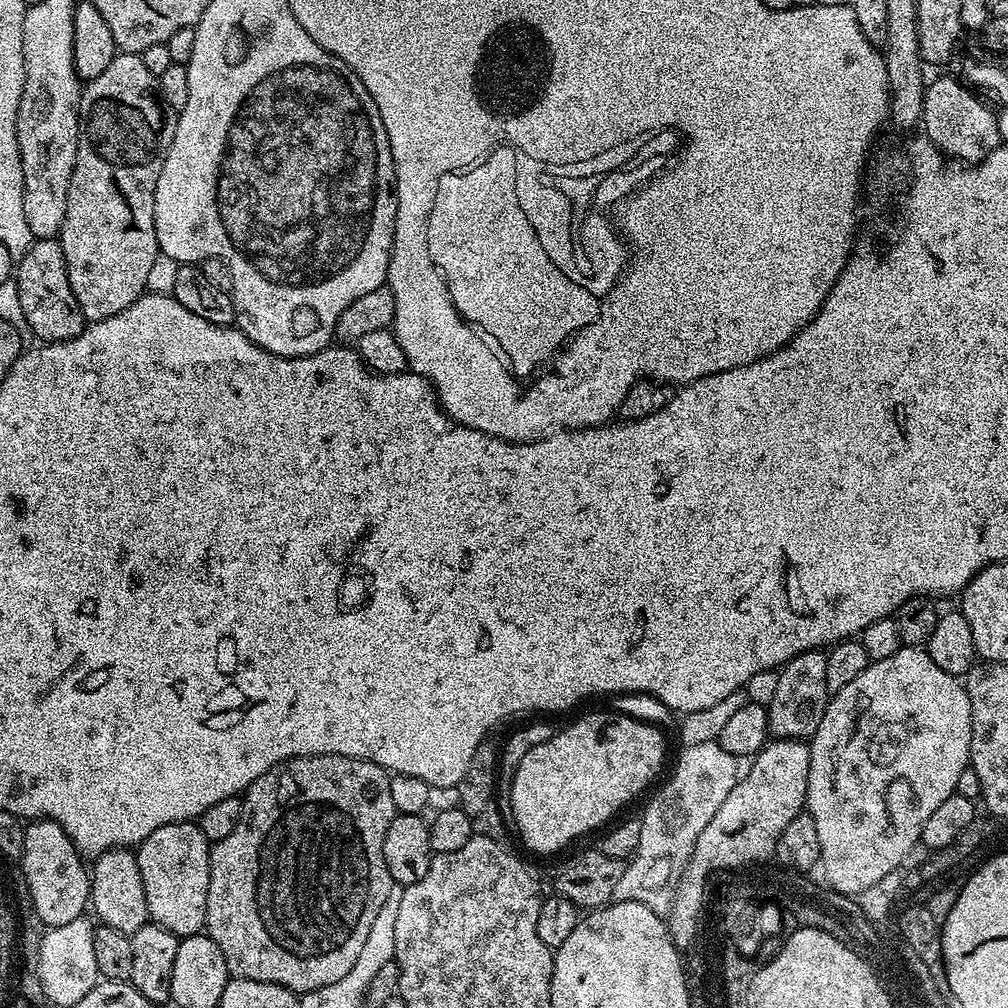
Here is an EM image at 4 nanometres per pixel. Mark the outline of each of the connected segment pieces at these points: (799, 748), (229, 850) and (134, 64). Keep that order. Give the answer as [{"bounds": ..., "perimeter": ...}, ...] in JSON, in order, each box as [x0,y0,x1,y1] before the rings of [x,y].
[{"bounds":[672,739,810,945],"perimeter":[[[773,739],[756,753],[749,764],[752,765],[737,779],[734,790],[726,794],[726,802],[718,806],[718,814],[714,814],[699,834],[693,850],[695,860],[684,876],[683,887],[680,888],[682,898],[676,904],[675,916],[672,917],[672,932],[675,932],[680,945],[687,944],[692,937],[704,873],[717,865],[737,865],[743,860],[764,856],[772,848],[777,832],[786,830],[784,824],[792,819],[793,812],[805,811],[810,774],[810,747],[805,741]]]},{"bounds":[206,756,397,994],"perimeter":[[[296,756],[293,760],[283,760],[266,774],[262,774],[248,787],[242,796],[242,818],[238,818],[238,826],[227,838],[215,841],[211,845],[208,861],[210,862],[210,886],[206,894],[206,934],[222,950],[222,958],[228,967],[229,977],[237,980],[253,980],[254,982],[270,982],[288,988],[297,994],[313,992],[322,986],[330,986],[330,982],[338,982],[338,978],[346,978],[346,974],[358,962],[358,954],[362,954],[362,946],[366,946],[366,938],[370,935],[370,926],[378,910],[382,910],[382,902],[393,888],[390,870],[386,870],[386,858],[382,854],[382,842],[386,842],[386,830],[390,830],[390,822],[397,816],[394,797],[390,794],[390,773],[388,769],[378,766],[369,760],[359,760],[353,756]]]},{"bounds":[59,52,174,321],"perimeter":[[[120,52],[98,74],[98,78],[87,81],[80,97],[80,137],[78,138],[78,154],[74,162],[74,174],[70,174],[70,190],[66,194],[66,214],[60,227],[59,241],[62,246],[62,254],[66,258],[66,270],[70,278],[70,290],[74,290],[74,298],[78,298],[78,310],[82,310],[85,321],[105,320],[114,318],[114,314],[122,314],[126,306],[130,306],[140,296],[146,292],[146,278],[154,258],[161,255],[156,237],[156,187],[158,186],[158,174],[164,172],[164,159],[168,149],[172,146],[172,129],[174,127],[173,113],[168,113],[160,105],[160,100],[156,97],[157,77],[146,70],[146,65],[142,62],[139,54],[134,52]]]}]

